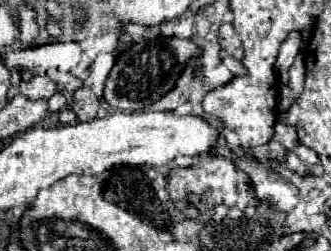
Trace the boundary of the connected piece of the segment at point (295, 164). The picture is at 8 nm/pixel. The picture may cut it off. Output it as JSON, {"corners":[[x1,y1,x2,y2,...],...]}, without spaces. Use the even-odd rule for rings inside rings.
{"corners":[[289,152,289,154,287,154,287,166,289,166,293,172,297,172,299,176,305,176,305,174,309,172,307,164,305,164,295,152]]}

